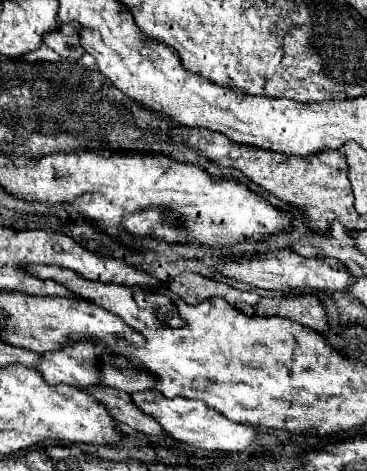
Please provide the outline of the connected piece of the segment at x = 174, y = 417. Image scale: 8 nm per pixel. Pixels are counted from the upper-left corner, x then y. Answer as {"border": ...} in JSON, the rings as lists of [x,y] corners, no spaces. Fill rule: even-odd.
{"border":[[[155,389],[131,393],[131,399],[135,401],[135,405],[139,405],[139,409],[143,409],[143,413],[155,417],[155,421],[159,421],[163,431],[175,441],[181,441],[199,449],[207,449],[207,451],[243,451],[257,441],[257,431],[253,427],[227,421],[227,417],[223,417],[221,413],[215,413],[215,409],[209,409],[207,405],[203,405],[203,401],[193,401],[183,397],[167,399]]]}

